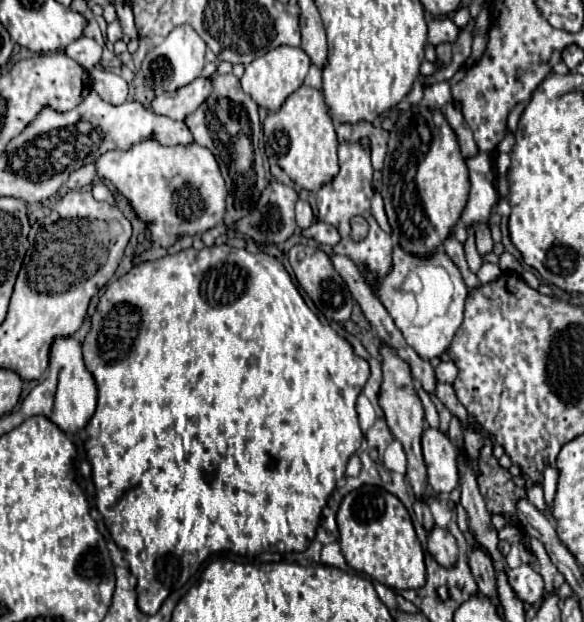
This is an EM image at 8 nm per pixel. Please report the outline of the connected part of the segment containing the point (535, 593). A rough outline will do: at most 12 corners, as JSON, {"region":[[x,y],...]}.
{"region":[[531,565],[509,569],[519,599],[543,599],[543,577]]}

